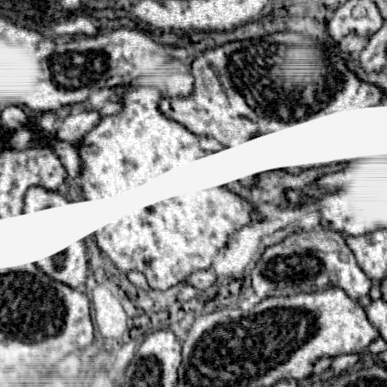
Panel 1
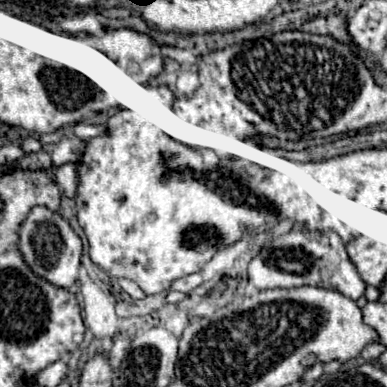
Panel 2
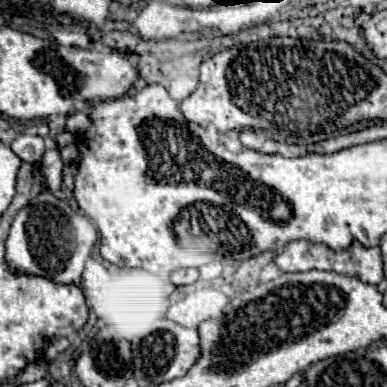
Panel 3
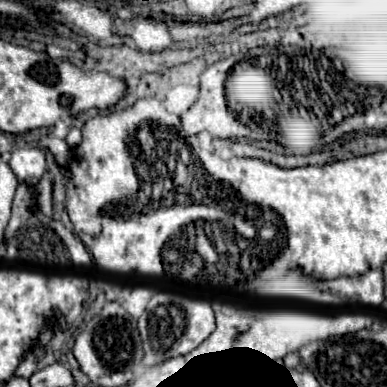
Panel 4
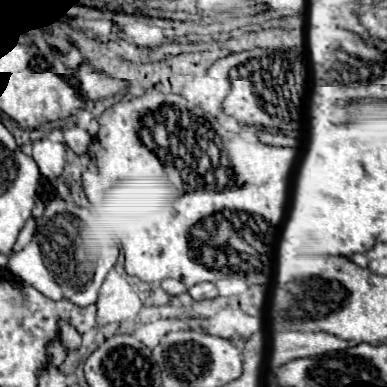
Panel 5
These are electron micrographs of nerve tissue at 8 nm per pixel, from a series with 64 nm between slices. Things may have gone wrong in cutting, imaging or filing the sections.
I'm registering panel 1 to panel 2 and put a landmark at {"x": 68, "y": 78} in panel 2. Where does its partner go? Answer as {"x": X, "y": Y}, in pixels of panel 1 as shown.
{"x": 71, "y": 60}

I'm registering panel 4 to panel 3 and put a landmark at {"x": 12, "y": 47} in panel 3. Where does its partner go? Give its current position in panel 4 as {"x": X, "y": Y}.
{"x": 9, "y": 60}

